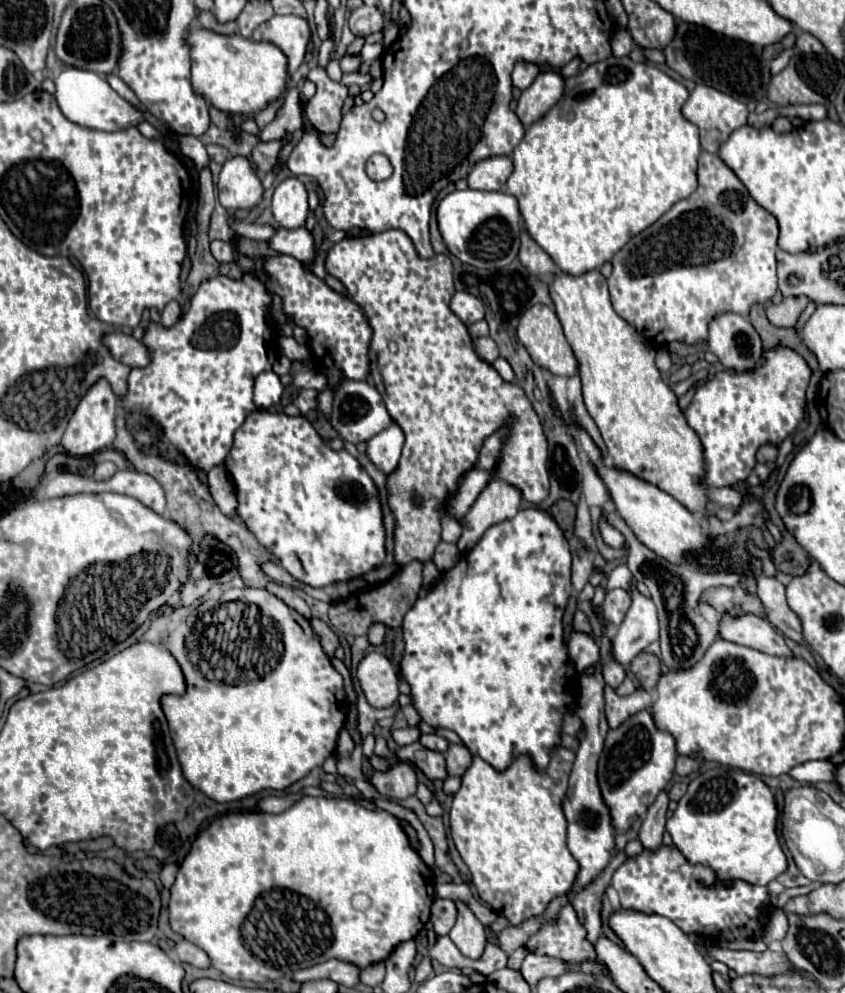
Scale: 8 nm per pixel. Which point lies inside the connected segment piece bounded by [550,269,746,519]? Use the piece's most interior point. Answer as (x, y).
(647, 436)

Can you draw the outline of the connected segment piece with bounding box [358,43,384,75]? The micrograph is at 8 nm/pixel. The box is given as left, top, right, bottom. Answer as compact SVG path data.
M374 43L374 45L364 45L362 47L362 61L364 61L364 65L360 65L360 75L368 75L370 73L370 69L372 69L372 63L376 61L376 59L380 59L382 57L382 53L384 53L384 47L382 47L382 43Z

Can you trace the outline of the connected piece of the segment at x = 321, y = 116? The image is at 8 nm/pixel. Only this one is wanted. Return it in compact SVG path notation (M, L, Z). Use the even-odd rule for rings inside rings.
M316 65L310 73L308 79L316 83L316 93L307 102L307 117L310 125L328 135L328 133L338 133L340 121L342 121L342 105L348 97L348 87L332 81L326 75L326 69Z

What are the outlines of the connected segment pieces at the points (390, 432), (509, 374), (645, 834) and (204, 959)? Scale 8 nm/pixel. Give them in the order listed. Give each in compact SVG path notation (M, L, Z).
M392 423L388 429L368 441L368 457L382 473L392 473L400 461L402 447L404 431L396 423Z
M498 357L492 365L494 365L494 369L500 373L500 377L502 377L504 381L514 383L514 369L512 369L512 365L510 365L504 357Z
M660 793L656 801L650 805L642 829L640 829L640 841L646 849L656 851L662 845L662 833L666 825L666 811L668 811L668 793Z
M180 941L176 943L174 947L176 955L178 955L178 961L182 963L188 963L188 965L194 965L198 969L208 969L210 967L210 957L196 945L192 945L190 941Z

